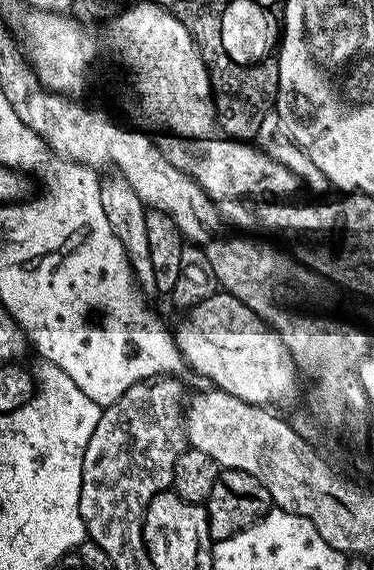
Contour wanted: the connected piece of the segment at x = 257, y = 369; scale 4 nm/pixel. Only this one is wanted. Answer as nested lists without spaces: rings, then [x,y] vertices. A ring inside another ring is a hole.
[[[218,293],[214,297],[206,297],[197,307],[187,308],[184,320],[174,327],[176,345],[185,364],[193,367],[204,379],[212,379],[211,386],[218,391],[225,391],[242,401],[252,403],[256,407],[276,405],[272,403],[288,403],[296,395],[300,383],[296,380],[298,368],[293,363],[280,334],[272,330],[264,320],[254,314],[246,304],[238,301],[238,297],[227,293]]]

